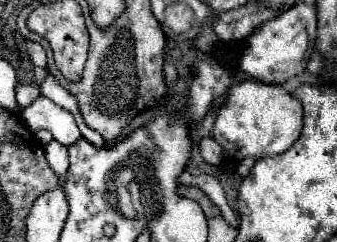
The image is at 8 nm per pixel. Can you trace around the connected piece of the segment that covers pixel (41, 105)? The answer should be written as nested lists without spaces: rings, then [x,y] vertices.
[[[38,97],[30,107],[22,109],[20,117],[24,119],[30,131],[36,133],[40,129],[48,129],[54,135],[54,139],[66,147],[74,145],[82,137],[74,115],[46,97]]]

